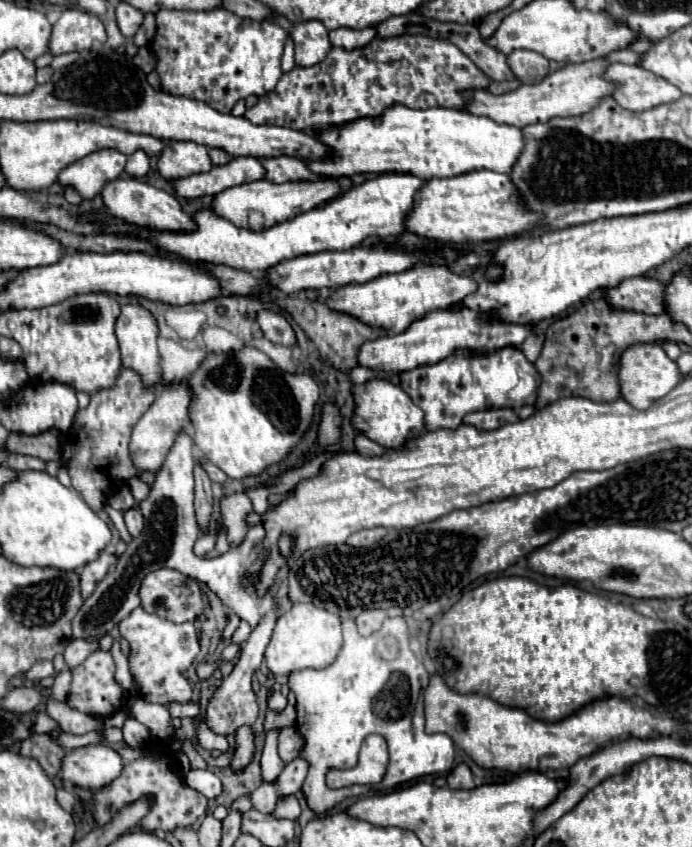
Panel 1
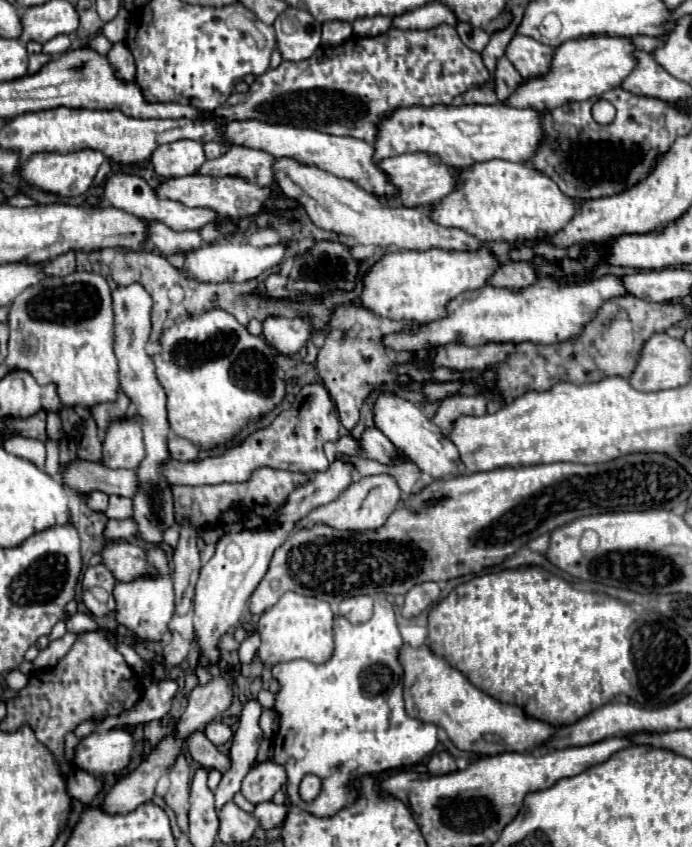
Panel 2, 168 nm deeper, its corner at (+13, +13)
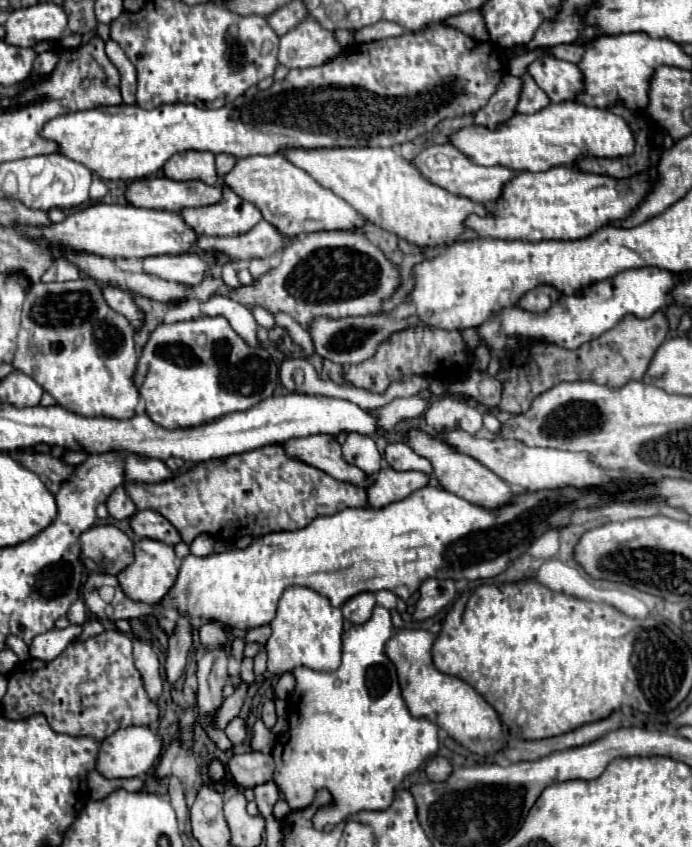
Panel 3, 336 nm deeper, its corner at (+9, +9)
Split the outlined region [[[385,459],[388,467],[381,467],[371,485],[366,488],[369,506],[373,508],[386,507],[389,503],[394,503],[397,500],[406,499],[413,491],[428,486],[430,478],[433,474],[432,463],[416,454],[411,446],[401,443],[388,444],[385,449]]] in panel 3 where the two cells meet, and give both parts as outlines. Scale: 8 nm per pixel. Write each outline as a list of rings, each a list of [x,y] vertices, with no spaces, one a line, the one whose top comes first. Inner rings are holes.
[[[401,443],[388,444],[385,449],[385,459],[388,466],[398,471],[420,471],[426,474],[433,474],[432,463],[416,454],[411,446]]]
[[[381,467],[371,485],[366,488],[369,506],[386,507],[389,503],[406,499],[413,491],[428,486],[431,474],[420,471],[398,471]]]

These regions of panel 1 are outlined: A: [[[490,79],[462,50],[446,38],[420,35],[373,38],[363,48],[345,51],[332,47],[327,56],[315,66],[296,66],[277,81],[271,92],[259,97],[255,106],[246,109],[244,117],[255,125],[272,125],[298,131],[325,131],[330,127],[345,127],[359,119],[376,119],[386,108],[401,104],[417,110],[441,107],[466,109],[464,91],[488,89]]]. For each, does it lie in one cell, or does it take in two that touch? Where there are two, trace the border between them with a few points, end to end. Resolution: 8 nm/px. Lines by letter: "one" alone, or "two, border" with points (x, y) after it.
A: one

